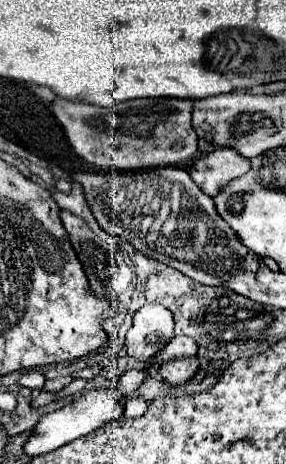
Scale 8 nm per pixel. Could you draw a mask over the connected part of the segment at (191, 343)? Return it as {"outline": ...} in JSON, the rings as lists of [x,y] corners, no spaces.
{"outline":[[[173,337],[171,343],[167,343],[167,347],[163,347],[163,351],[159,351],[159,355],[155,355],[151,361],[147,361],[145,369],[149,367],[161,367],[173,359],[181,359],[181,357],[195,357],[197,355],[197,343],[191,337]]]}

